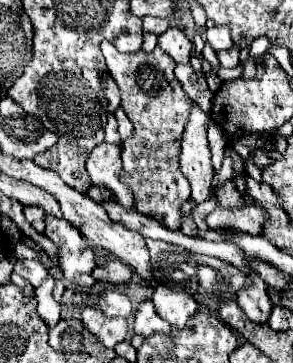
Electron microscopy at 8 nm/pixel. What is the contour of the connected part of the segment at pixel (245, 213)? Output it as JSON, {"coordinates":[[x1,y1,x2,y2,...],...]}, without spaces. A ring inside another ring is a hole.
{"coordinates":[[247,204,241,210,215,210,213,214,207,216,207,224,213,230,233,228,237,232,251,234,251,236,259,236,261,226,265,226,267,220,269,214,265,214,265,210,261,210,255,204]]}

